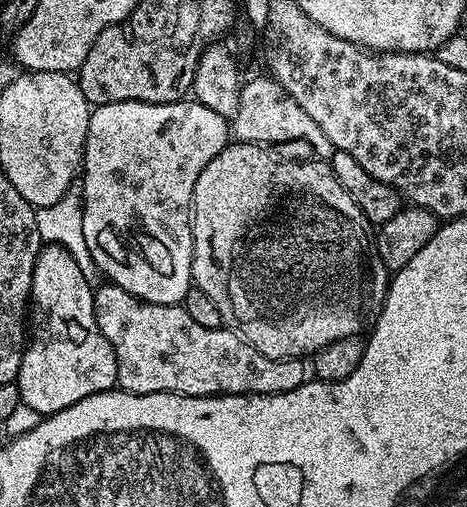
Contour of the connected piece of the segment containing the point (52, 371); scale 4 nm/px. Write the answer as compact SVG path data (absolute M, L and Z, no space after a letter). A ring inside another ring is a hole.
M47 243L34 264L30 304L32 327L16 381L23 405L45 418L91 394L111 391L118 383L116 354L98 325L94 288L76 266L76 258L59 244Z

